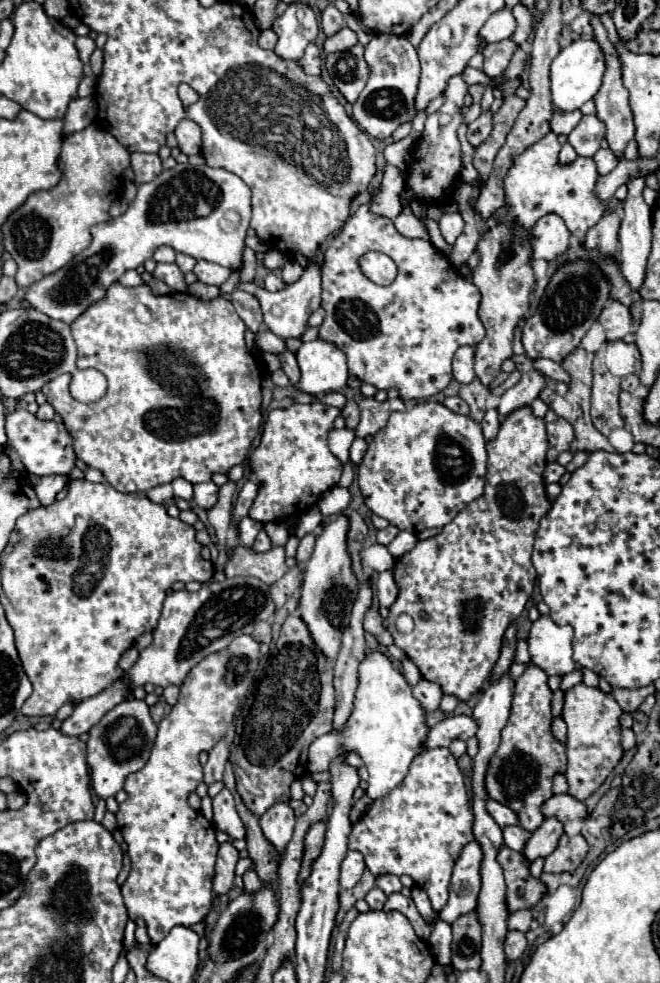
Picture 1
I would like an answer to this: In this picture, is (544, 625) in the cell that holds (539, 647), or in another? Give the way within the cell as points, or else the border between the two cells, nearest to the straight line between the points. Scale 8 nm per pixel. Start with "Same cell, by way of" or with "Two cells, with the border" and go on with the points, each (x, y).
Same cell, by way of (541, 647)

